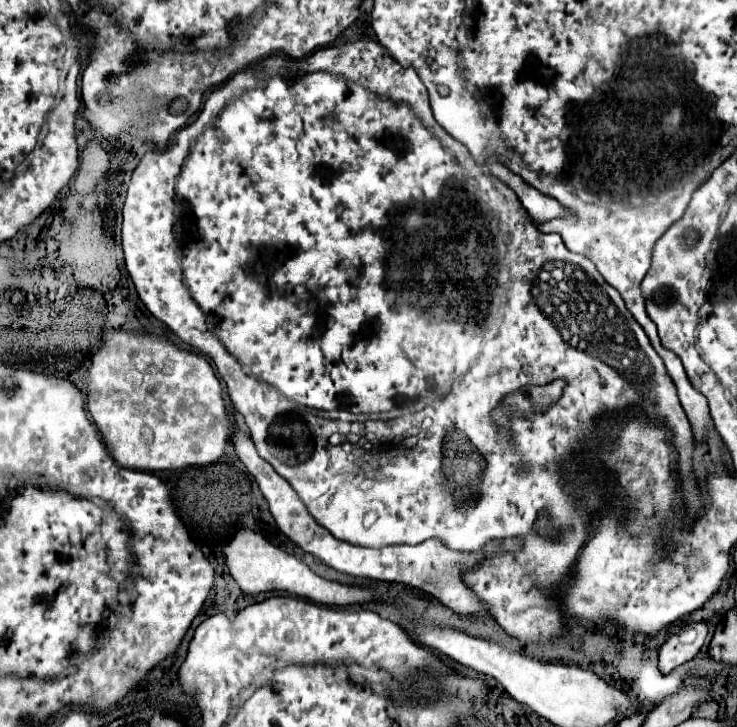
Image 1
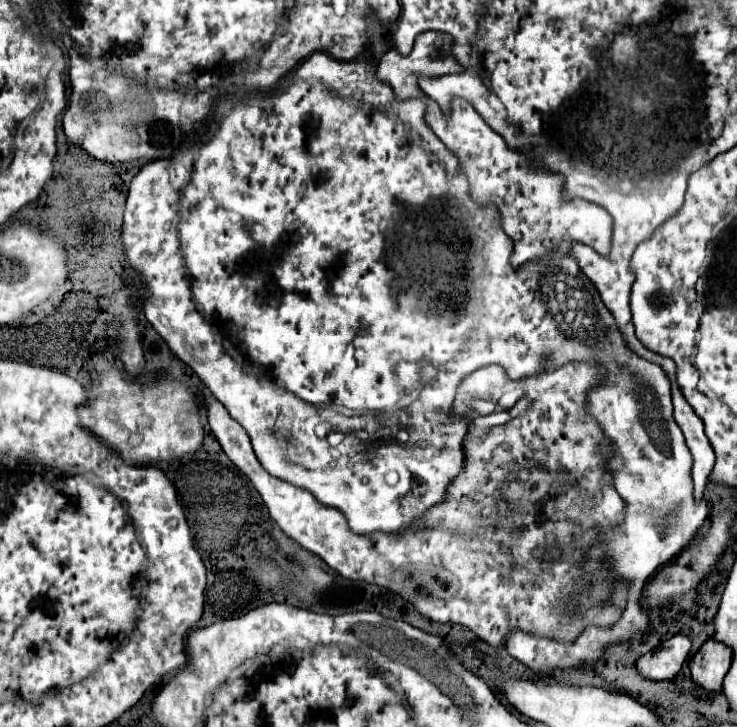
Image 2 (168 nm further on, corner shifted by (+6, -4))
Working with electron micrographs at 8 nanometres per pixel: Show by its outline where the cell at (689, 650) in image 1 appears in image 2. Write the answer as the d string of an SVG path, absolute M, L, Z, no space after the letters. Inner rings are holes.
M674 636L666 642L662 642L656 650L652 650L636 660L638 674L648 680L654 680L654 682L674 678L680 672L682 664L686 662L690 646L692 646L692 642L686 636Z

